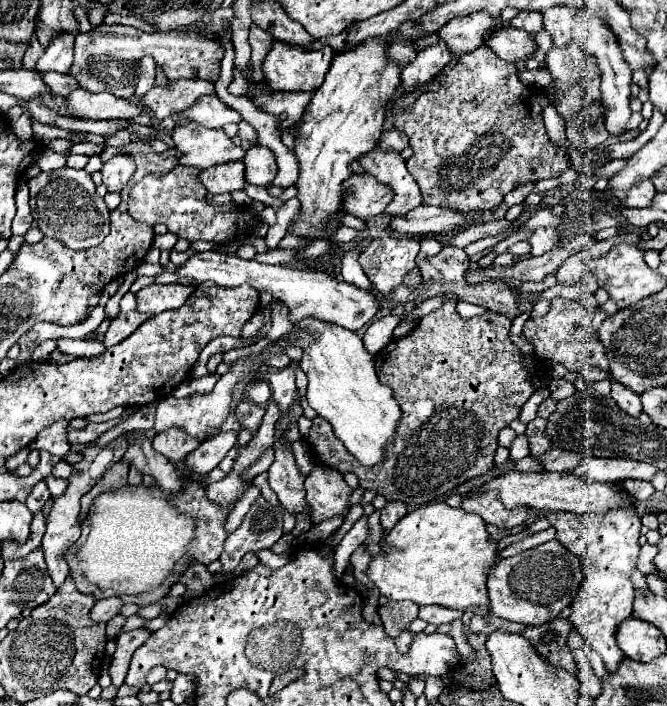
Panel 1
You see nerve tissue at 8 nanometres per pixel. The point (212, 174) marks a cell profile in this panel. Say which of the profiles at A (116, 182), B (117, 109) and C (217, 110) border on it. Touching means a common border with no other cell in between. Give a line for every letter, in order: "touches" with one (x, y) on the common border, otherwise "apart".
A: apart
B: apart
C: apart

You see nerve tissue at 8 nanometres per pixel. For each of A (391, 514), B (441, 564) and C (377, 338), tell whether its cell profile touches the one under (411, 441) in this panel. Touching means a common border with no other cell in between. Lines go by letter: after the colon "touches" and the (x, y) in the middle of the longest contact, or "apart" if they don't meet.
A: touches (400, 501)
B: touches (420, 506)
C: touches (383, 346)

